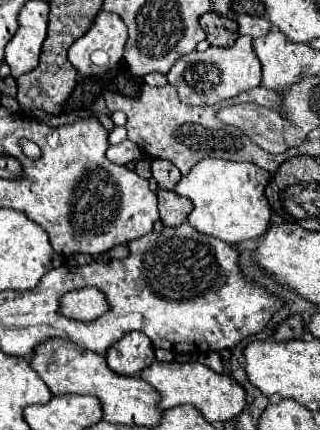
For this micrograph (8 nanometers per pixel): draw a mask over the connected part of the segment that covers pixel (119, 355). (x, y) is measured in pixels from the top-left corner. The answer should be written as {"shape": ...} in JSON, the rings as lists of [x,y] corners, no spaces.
{"shape":[[[141,331],[127,333],[107,351],[107,363],[115,373],[137,375],[155,361],[155,351],[149,337]]]}

